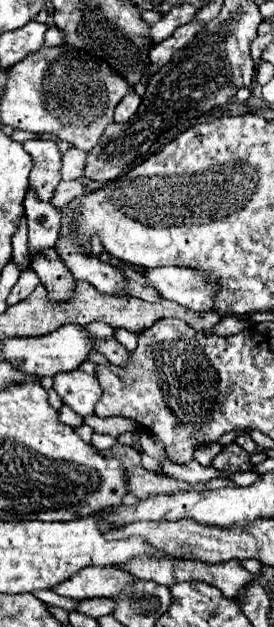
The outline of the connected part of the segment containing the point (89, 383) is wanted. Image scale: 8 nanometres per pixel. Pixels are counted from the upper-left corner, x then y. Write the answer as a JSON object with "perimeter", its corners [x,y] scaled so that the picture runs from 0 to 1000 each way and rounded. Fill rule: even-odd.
{"perimeter":[[[296,590],[223,593],[193,603],[193,622],[223,632],[223,638],[288,663],[339,660],[347,644],[361,641],[369,619],[347,600],[310,596]]]}

